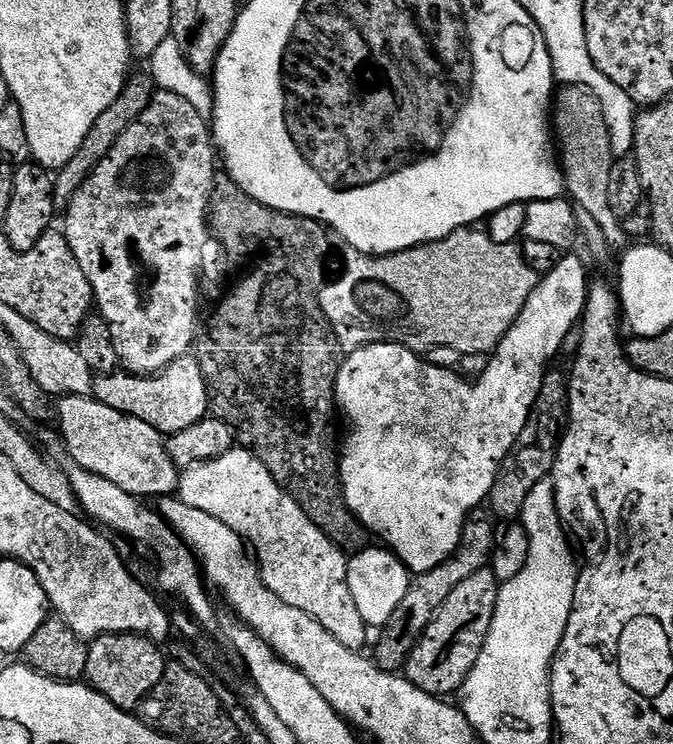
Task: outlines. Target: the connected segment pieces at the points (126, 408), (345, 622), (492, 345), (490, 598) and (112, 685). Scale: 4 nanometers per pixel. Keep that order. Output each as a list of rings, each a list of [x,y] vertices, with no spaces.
[[[192,354],[179,356],[162,371],[150,376],[138,376],[123,370],[97,375],[92,386],[92,396],[98,402],[110,406],[110,410],[138,418],[162,434],[186,430],[186,426],[194,426],[194,422],[203,420],[210,412],[208,379]]]
[[[233,446],[226,454],[213,460],[202,460],[183,469],[178,485],[178,499],[194,506],[198,510],[206,510],[218,522],[226,522],[230,530],[234,530],[250,545],[254,559],[260,569],[264,585],[286,606],[294,606],[303,612],[309,612],[314,619],[322,622],[338,642],[347,648],[363,649],[368,640],[370,627],[363,620],[354,604],[354,597],[347,585],[347,566],[349,557],[339,544],[335,544],[302,510],[302,506],[280,487],[280,483],[266,470],[266,466],[257,456],[243,446]]]
[[[472,226],[459,228],[458,231],[452,232],[446,238],[435,240],[429,244],[419,244],[401,252],[391,252],[389,256],[367,256],[365,252],[355,250],[348,250],[345,253],[344,273],[337,280],[329,279],[320,289],[320,309],[326,314],[326,318],[334,330],[334,334],[340,339],[341,345],[348,350],[365,348],[367,344],[391,342],[403,344],[413,350],[421,350],[420,348],[457,348],[458,351],[465,352],[468,356],[476,356],[479,352],[491,354],[496,351],[497,346],[502,342],[502,338],[518,318],[522,306],[526,304],[526,298],[536,289],[538,283],[538,276],[527,264],[521,249],[515,243],[503,245],[494,242],[494,239],[488,236],[487,231],[477,230]]]
[[[491,567],[470,574],[454,594],[442,602],[436,617],[422,634],[419,644],[414,646],[406,665],[408,681],[426,694],[437,698],[448,698],[451,692],[463,689],[470,670],[482,654],[482,646],[490,634],[490,622],[494,622],[494,610],[498,602],[501,581],[496,579]]]
[[[107,632],[105,636],[97,636],[88,644],[84,680],[102,698],[114,702],[114,706],[135,713],[164,677],[166,659],[160,648],[157,641],[136,632]]]

